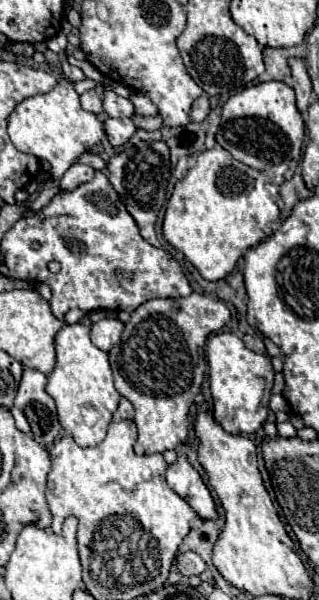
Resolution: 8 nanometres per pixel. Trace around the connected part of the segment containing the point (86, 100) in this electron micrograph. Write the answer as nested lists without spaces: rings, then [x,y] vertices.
[[[89,89],[89,91],[85,91],[81,95],[81,107],[85,111],[89,111],[89,113],[95,113],[95,115],[103,113],[103,109],[101,109],[101,97],[97,95],[95,89]]]

